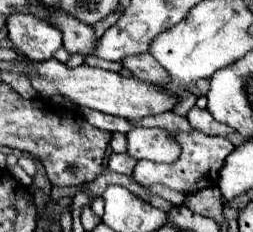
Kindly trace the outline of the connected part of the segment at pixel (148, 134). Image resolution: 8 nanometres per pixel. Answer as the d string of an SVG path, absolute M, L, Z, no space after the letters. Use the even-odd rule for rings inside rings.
M132 129L126 133L126 153L134 159L150 159L158 163L170 163L180 155L180 147L168 139L164 129Z

